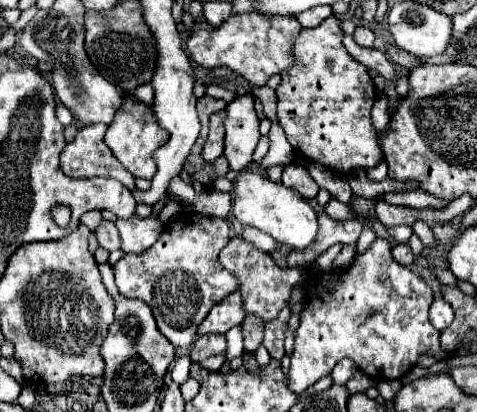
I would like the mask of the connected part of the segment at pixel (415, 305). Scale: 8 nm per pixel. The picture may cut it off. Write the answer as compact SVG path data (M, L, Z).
M375 238L363 254L355 256L345 270L335 272L331 280L323 270L309 270L305 278L305 306L299 314L301 324L295 332L287 380L293 392L303 392L327 376L335 362L343 358L351 358L373 380L403 376L417 364L421 352L431 350L437 352L439 360L447 358L439 344L439 330L429 322L431 288L419 274L393 260L385 238Z

